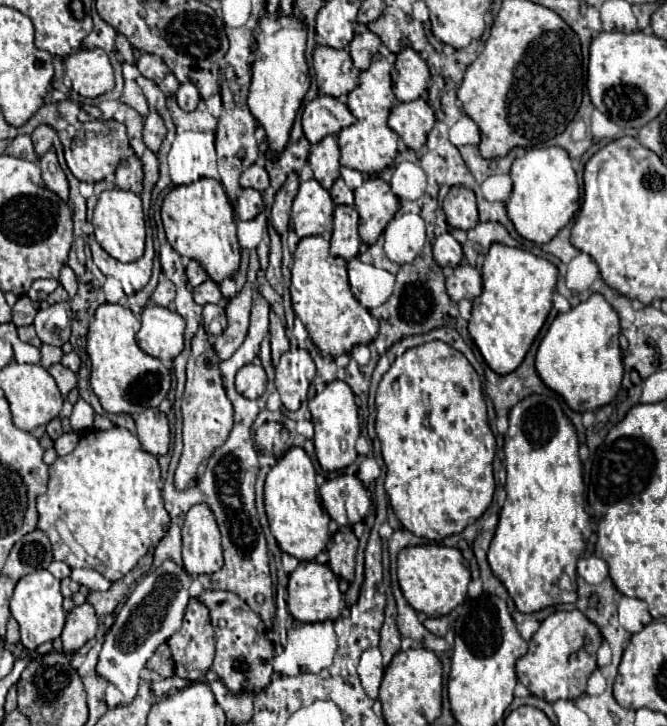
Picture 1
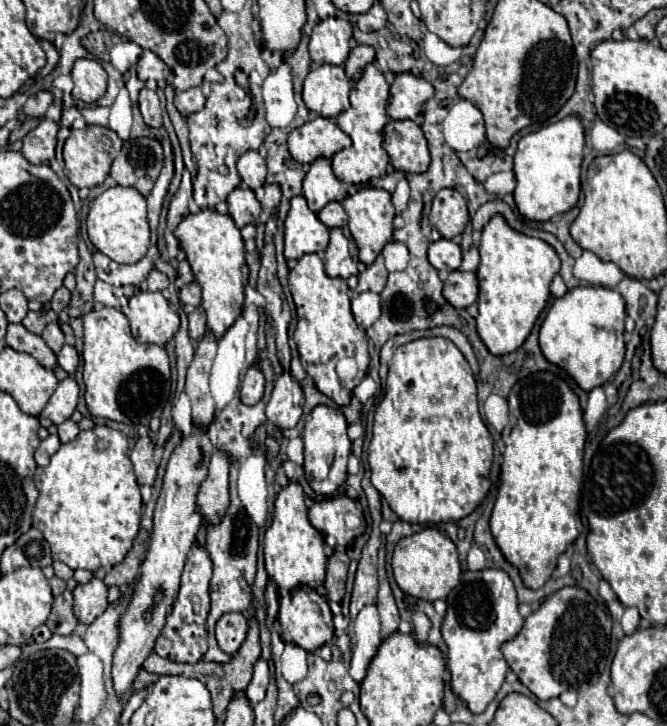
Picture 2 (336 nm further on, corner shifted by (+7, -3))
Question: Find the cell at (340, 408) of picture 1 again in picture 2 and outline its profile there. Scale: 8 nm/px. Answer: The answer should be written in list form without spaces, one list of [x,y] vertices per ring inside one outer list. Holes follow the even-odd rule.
[[[316,406],[306,418],[306,426],[302,432],[304,440],[304,472],[312,490],[320,496],[332,496],[346,482],[346,462],[350,456],[352,442],[346,436],[346,418],[340,410],[330,406]]]

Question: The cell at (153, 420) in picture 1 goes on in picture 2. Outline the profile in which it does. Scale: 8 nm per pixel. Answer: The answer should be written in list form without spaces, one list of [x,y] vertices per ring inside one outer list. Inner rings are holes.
[[[148,436],[138,438],[136,446],[130,452],[130,460],[134,464],[134,472],[138,478],[138,484],[154,484],[156,478],[156,462],[154,462],[154,442]]]

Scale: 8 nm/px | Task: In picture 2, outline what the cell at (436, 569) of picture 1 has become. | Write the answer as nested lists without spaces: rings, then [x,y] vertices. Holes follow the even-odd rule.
[[[424,528],[408,538],[402,538],[394,548],[392,572],[396,584],[404,594],[410,594],[426,602],[446,600],[446,596],[458,586],[462,576],[454,542],[436,528]]]

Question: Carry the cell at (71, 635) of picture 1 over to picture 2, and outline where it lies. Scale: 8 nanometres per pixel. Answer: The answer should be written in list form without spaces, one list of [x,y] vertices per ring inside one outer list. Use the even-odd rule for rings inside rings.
[[[92,578],[86,584],[78,584],[74,590],[74,616],[82,624],[92,624],[108,606],[106,584],[98,578]]]

